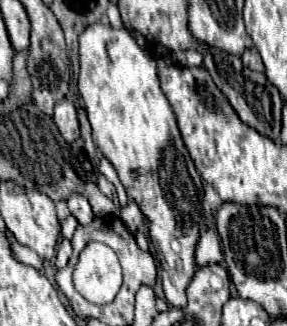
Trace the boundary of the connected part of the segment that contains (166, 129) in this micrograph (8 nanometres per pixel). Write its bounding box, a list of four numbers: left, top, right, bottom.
[79,23,203,307]

